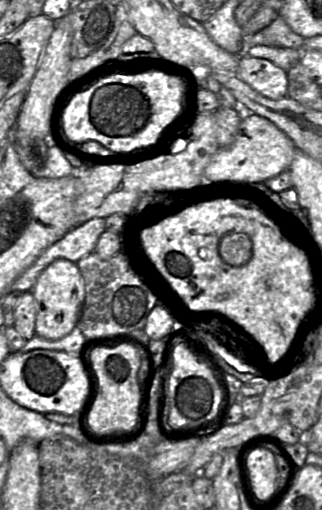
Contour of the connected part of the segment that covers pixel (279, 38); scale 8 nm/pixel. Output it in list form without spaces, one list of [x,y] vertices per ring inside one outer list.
[[[278,16],[269,26],[251,35],[244,35],[238,57],[247,56],[248,50],[255,45],[300,48],[305,38],[295,33],[286,21]]]

